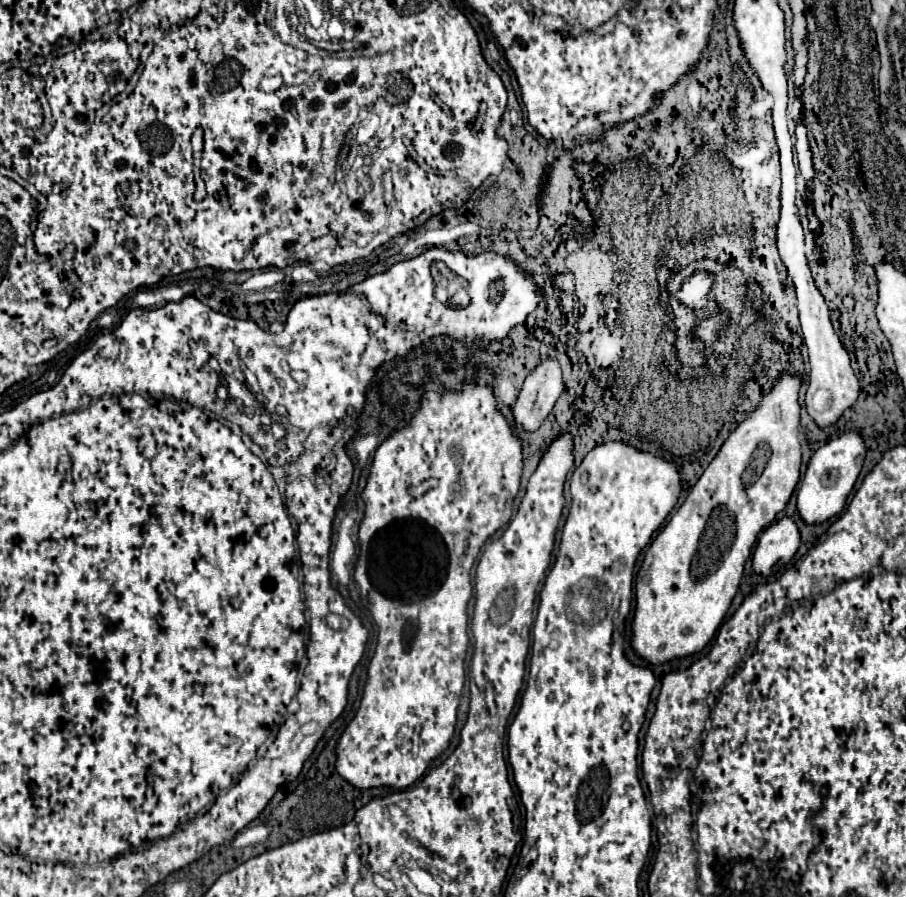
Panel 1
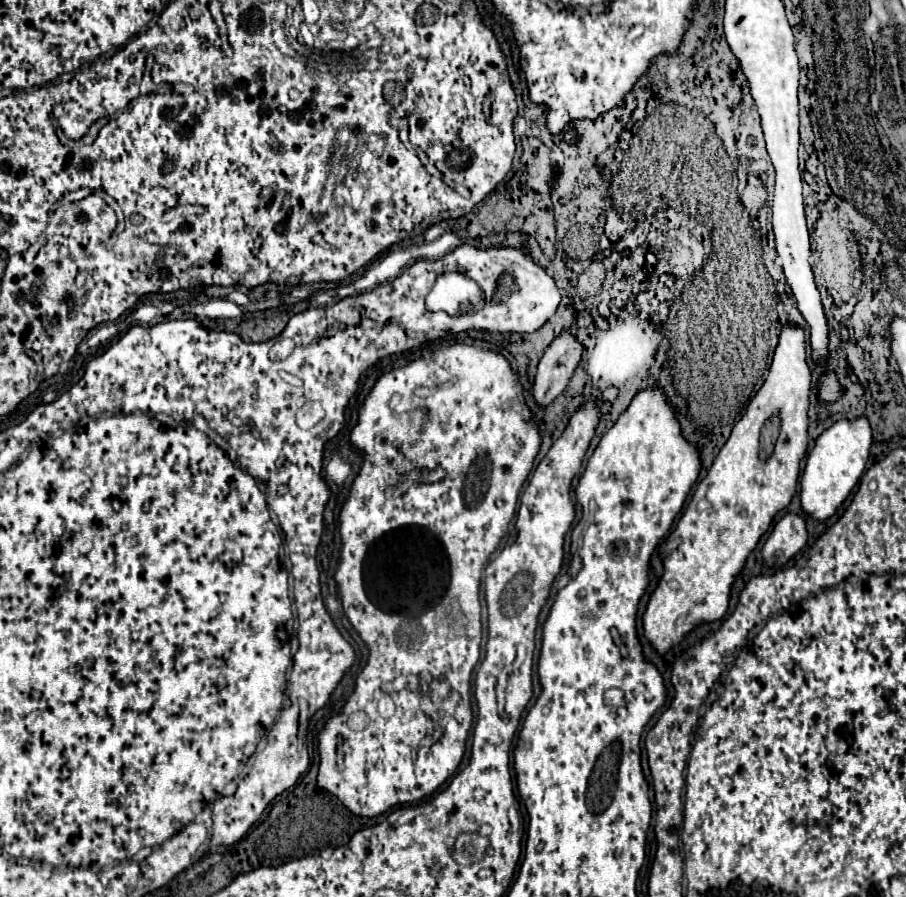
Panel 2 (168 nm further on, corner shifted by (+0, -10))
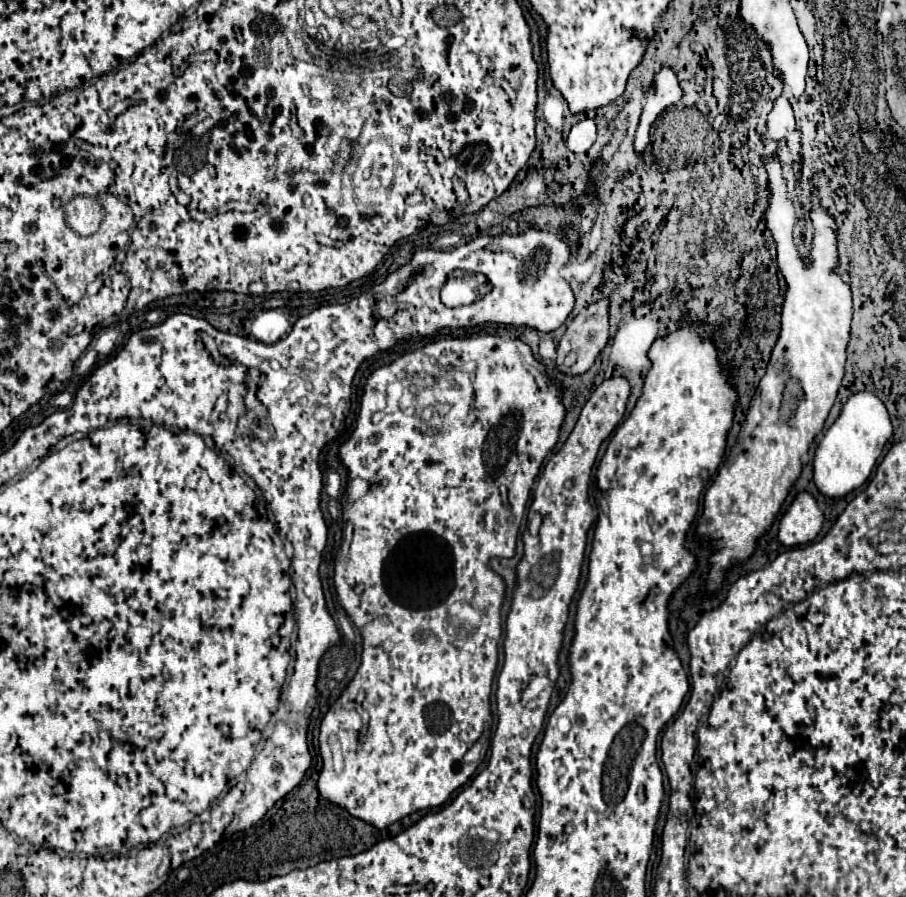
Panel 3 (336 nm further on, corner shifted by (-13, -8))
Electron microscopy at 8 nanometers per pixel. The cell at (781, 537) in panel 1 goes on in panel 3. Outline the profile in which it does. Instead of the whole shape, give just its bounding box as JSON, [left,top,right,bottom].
[779,492,823,546]

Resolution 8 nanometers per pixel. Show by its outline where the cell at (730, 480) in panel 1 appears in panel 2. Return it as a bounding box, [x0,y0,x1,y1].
[642,326,810,654]

